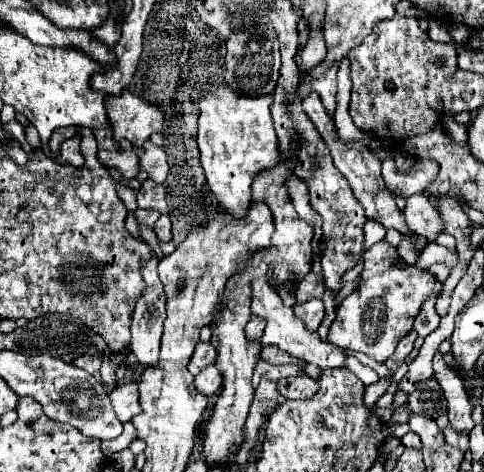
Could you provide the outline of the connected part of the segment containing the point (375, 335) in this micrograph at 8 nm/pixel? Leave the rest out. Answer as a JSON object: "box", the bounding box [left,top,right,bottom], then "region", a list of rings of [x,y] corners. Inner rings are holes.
{"box":[327,241,435,363],"region":[[[379,241],[369,247],[363,259],[365,265],[361,273],[361,287],[341,301],[327,341],[341,349],[361,351],[377,363],[385,363],[395,351],[395,345],[411,331],[423,301],[433,293],[435,279],[417,265],[397,269],[397,249],[387,241]]]}

